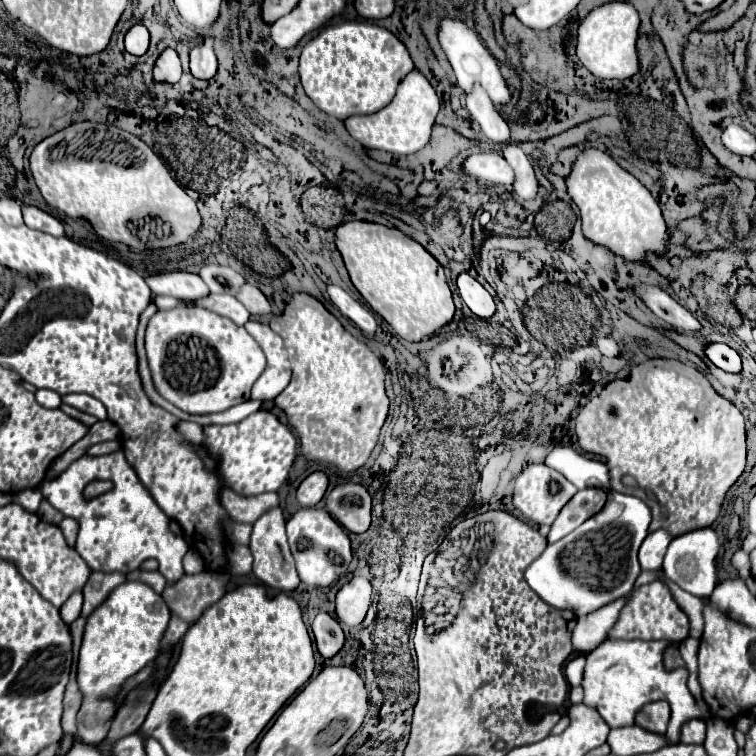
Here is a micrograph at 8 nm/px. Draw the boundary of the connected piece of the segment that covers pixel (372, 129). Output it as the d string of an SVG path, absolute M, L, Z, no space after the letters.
M413 70L405 76L405 80L399 84L395 98L391 104L375 114L367 116L349 116L345 120L345 126L349 134L369 150L385 150L393 154L413 154L419 152L431 136L431 128L435 124L435 116L439 112L441 104L439 98L433 90L433 86L427 82L427 78L419 72Z

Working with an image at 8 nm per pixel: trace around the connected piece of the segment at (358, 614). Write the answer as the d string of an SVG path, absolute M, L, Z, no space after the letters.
M353 576L337 592L337 618L345 626L359 626L371 604L371 582L361 576Z

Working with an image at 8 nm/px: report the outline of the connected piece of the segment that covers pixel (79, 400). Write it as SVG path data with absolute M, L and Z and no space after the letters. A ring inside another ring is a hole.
M67 394L67 396L63 396L63 402L73 406L73 408L77 408L77 410L81 410L81 412L91 414L91 416L95 416L99 420L107 418L105 406L97 398L93 398L93 396L87 396L87 394Z

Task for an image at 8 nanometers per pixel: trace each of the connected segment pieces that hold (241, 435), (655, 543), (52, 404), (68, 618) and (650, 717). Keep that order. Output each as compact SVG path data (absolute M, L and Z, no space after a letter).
M259 410L237 424L207 426L205 436L205 448L217 460L223 484L245 496L277 492L281 484L287 480L289 468L295 460L295 434L287 424L281 424L267 410Z
M655 530L651 532L641 548L639 548L639 564L641 570L659 570L663 562L663 554L671 542L671 534L665 530Z
M37 390L37 402L45 408L59 408L61 406L61 396L53 390Z
M75 590L69 600L59 608L59 614L61 614L61 620L65 620L65 624L71 624L79 612L81 612L81 604L83 604L83 596L79 590Z
M659 700L659 702L651 702L651 704L645 704L639 712L637 712L637 718L635 718L635 724L649 730L649 732L655 732L655 734L665 734L665 728L667 728L667 722L669 722L669 704Z

